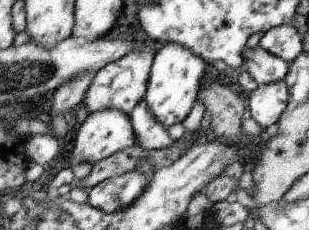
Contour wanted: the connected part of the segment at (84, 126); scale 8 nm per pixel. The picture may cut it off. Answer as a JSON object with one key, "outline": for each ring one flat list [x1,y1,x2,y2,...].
{"outline":[[116,108,87,114,77,127,67,158,70,167,80,162,93,165,118,150,137,146,129,116]]}

